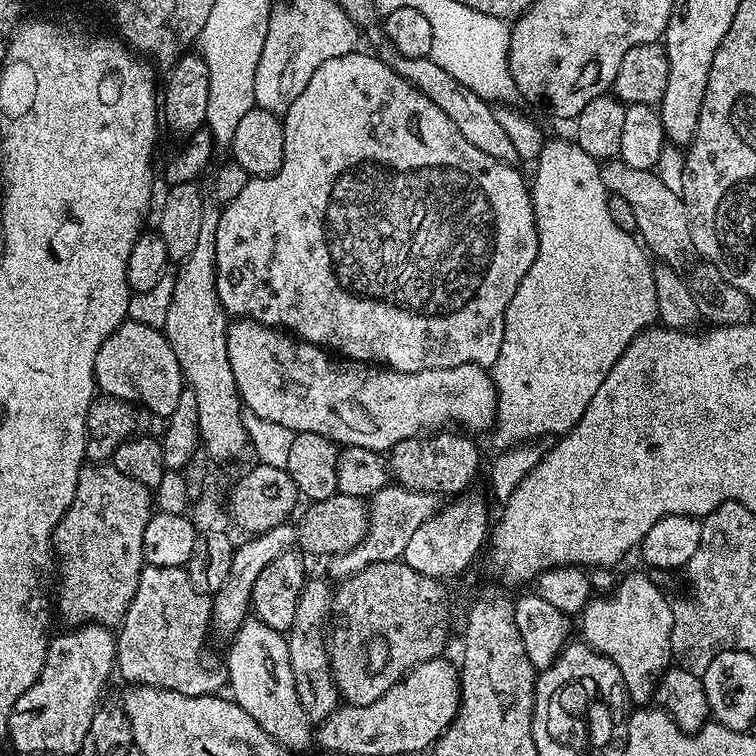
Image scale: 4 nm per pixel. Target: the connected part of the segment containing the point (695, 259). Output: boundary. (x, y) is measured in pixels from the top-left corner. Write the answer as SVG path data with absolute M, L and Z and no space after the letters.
M619 158L600 164L600 177L609 193L626 198L633 207L637 219L636 232L649 253L657 252L659 263L668 265L688 283L688 289L697 301L702 302L702 312L717 325L747 324L753 319L753 301L742 290L725 284L718 270L696 255L696 247L690 238L690 222L686 214L684 198L679 192L670 190L666 182L655 171L627 168Z

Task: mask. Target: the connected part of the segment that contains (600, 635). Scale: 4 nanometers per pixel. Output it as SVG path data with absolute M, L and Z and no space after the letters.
M632 572L609 596L593 598L588 601L582 615L578 620L578 628L584 631L583 643L588 644L597 652L610 658L614 666L624 679L624 691L633 705L644 706L653 699L656 690L656 681L663 674L664 669L669 667L672 660L672 647L670 646L670 634L674 626L674 614L670 600L664 597L664 592L648 576L640 572Z

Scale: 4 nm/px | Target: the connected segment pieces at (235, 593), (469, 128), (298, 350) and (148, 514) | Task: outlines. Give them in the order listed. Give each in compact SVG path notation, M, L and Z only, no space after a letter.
M291 523L274 526L274 530L261 532L248 538L244 545L236 548L234 558L230 562L230 578L226 578L226 583L222 585L222 590L218 590L212 597L212 622L211 631L220 636L235 637L237 630L250 616L250 605L252 602L252 587L254 582L258 582L258 574L274 558L282 554L293 551L297 547L296 530Z
M391 50L385 52L386 54L383 53L382 56L384 63L389 64L404 80L412 81L422 94L426 94L426 98L430 98L434 102L434 106L438 106L438 110L442 110L446 114L446 118L450 118L450 122L454 122L454 126L458 126L458 130L462 130L466 142L478 146L478 150L482 150L482 154L490 154L490 158L495 160L512 162L517 159L514 145L510 142L506 131L502 130L502 125L499 124L493 105L489 101L474 94L474 90L462 86L462 82L450 78L450 74L446 74L446 70L442 70L442 66L438 66L427 56L406 58Z
M236 318L231 321L228 325L228 357L230 358L230 370L234 370L234 382L236 383L236 391L240 393L240 399L242 401L243 407L252 411L254 414L258 416L258 418L269 420L270 422L274 422L279 424L279 426L286 426L290 429L290 431L297 432L313 432L314 434L322 434L326 439L335 442L340 446L347 446L350 444L357 444L358 446L362 446L363 448L369 448L370 450L374 450L375 452L379 452L381 454L387 453L392 447L398 442L402 442L403 440L409 440L412 436L419 436L421 434L431 433L433 430L443 429L445 426L456 426L452 424L461 424L461 429L464 430L472 430L468 428L488 428L491 429L493 427L495 418L496 418L496 383L492 381L492 377L490 375L489 369L480 367L479 364L463 364L462 366L454 366L453 368L427 368L426 370L422 370L421 372L395 372L393 368L387 366L373 366L368 362L361 362L359 360L354 360L351 358L337 358L335 355L327 356L325 349L321 347L319 344L307 344L304 340L299 339L281 329L274 328L270 324L262 324L258 320L253 320L251 318Z
M92 462L87 466L81 467L78 486L76 487L76 493L74 494L74 502L70 502L70 506L64 512L64 516L56 523L56 529L52 531L54 564L58 569L58 572L60 568L60 593L57 594L56 600L54 596L54 604L55 607L56 604L60 607L60 616L62 619L76 620L72 622L95 622L97 625L103 625L111 630L115 629L117 626L123 625L124 616L128 613L128 607L136 597L140 575L144 573L146 567L144 558L144 535L146 534L146 526L152 521L153 515L154 496L150 489L142 482L138 482L134 478L122 474L122 470L118 470L111 462Z

